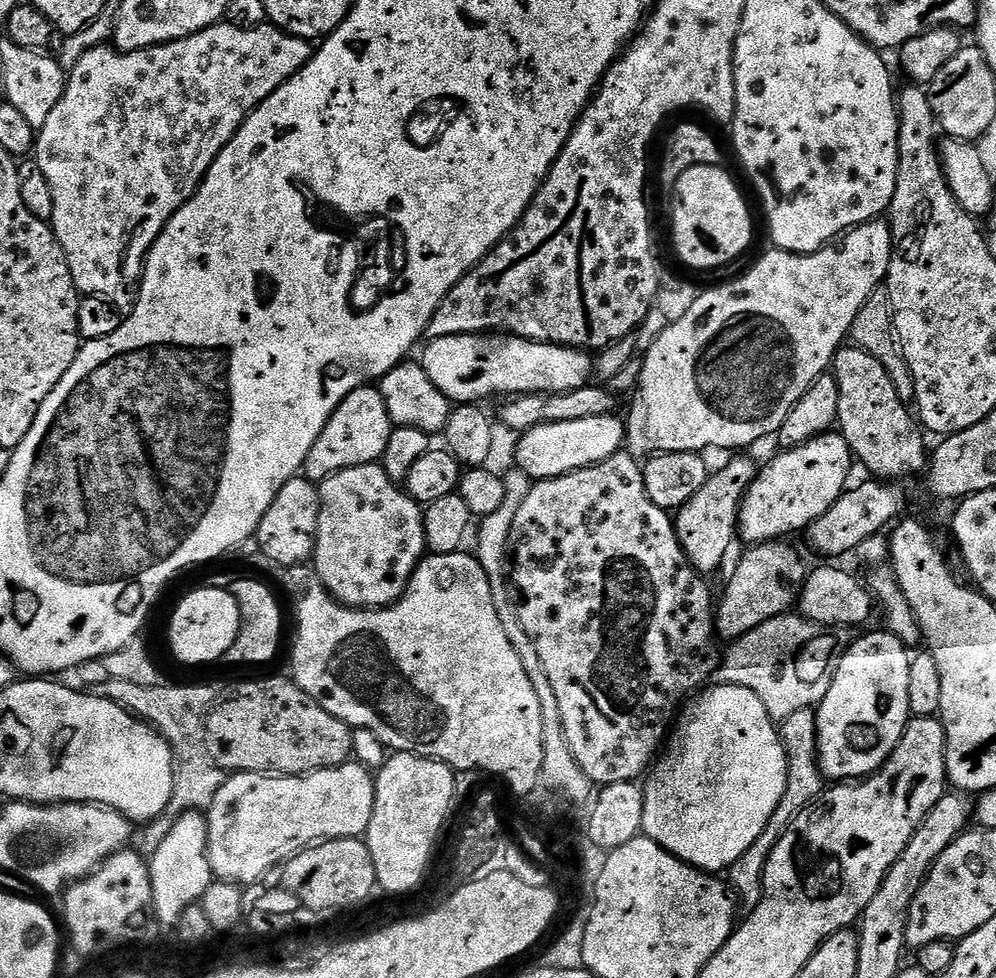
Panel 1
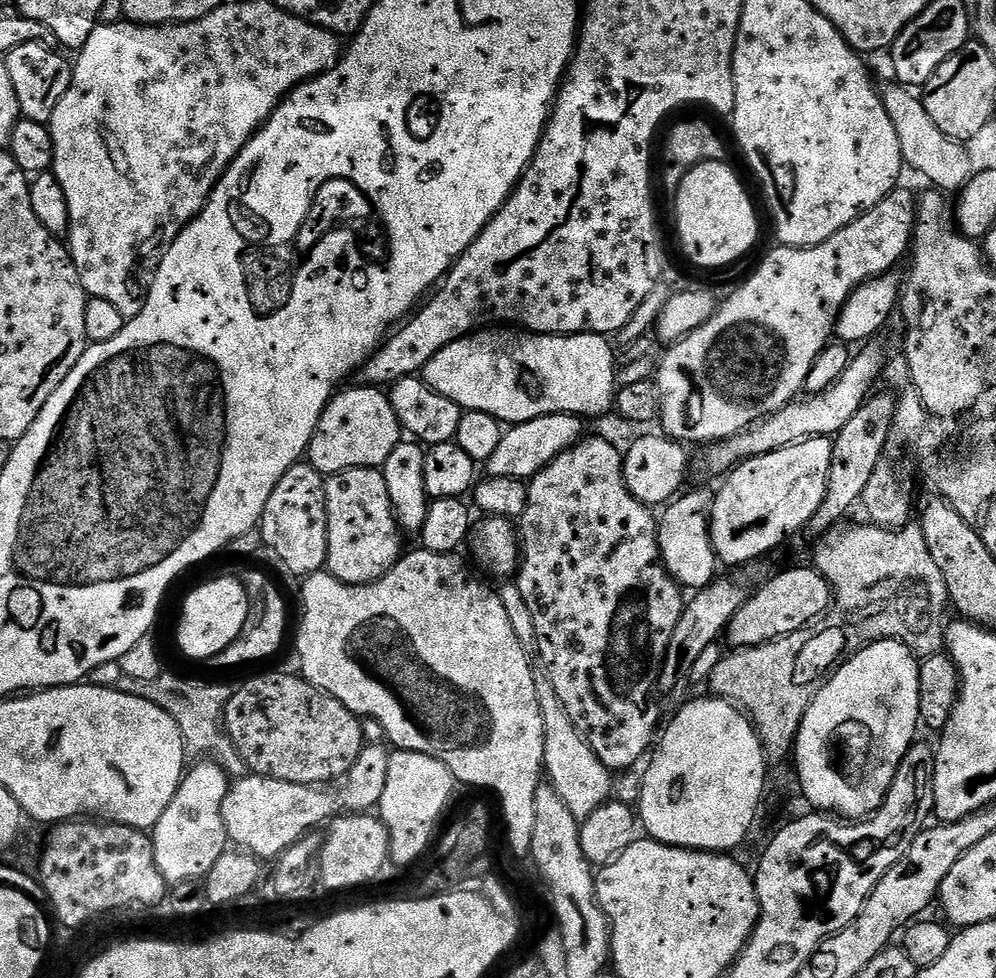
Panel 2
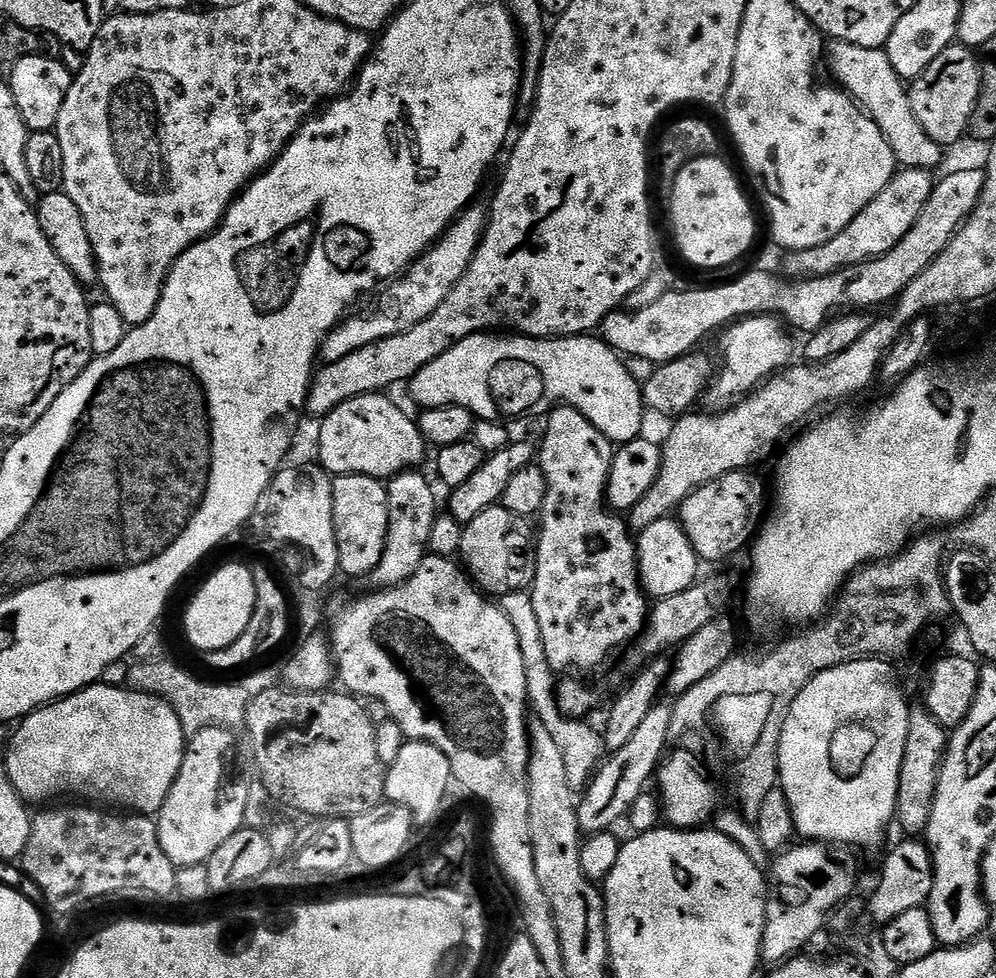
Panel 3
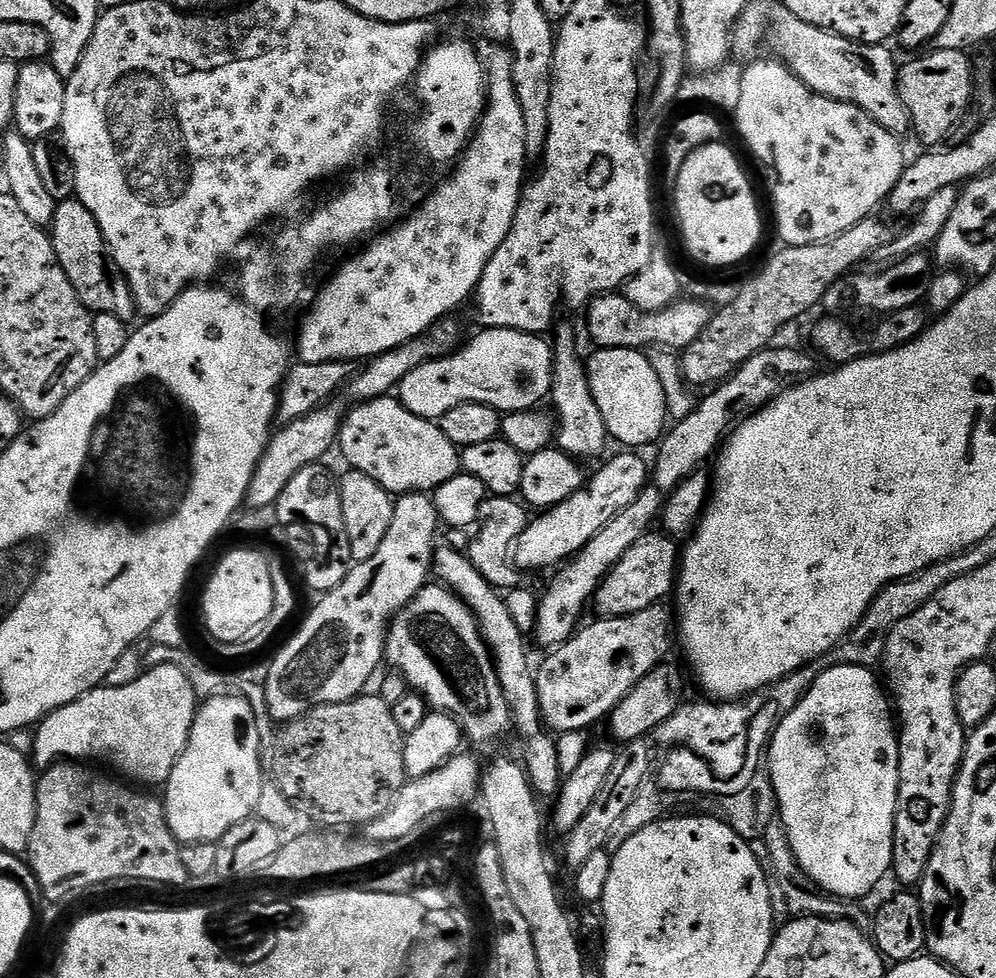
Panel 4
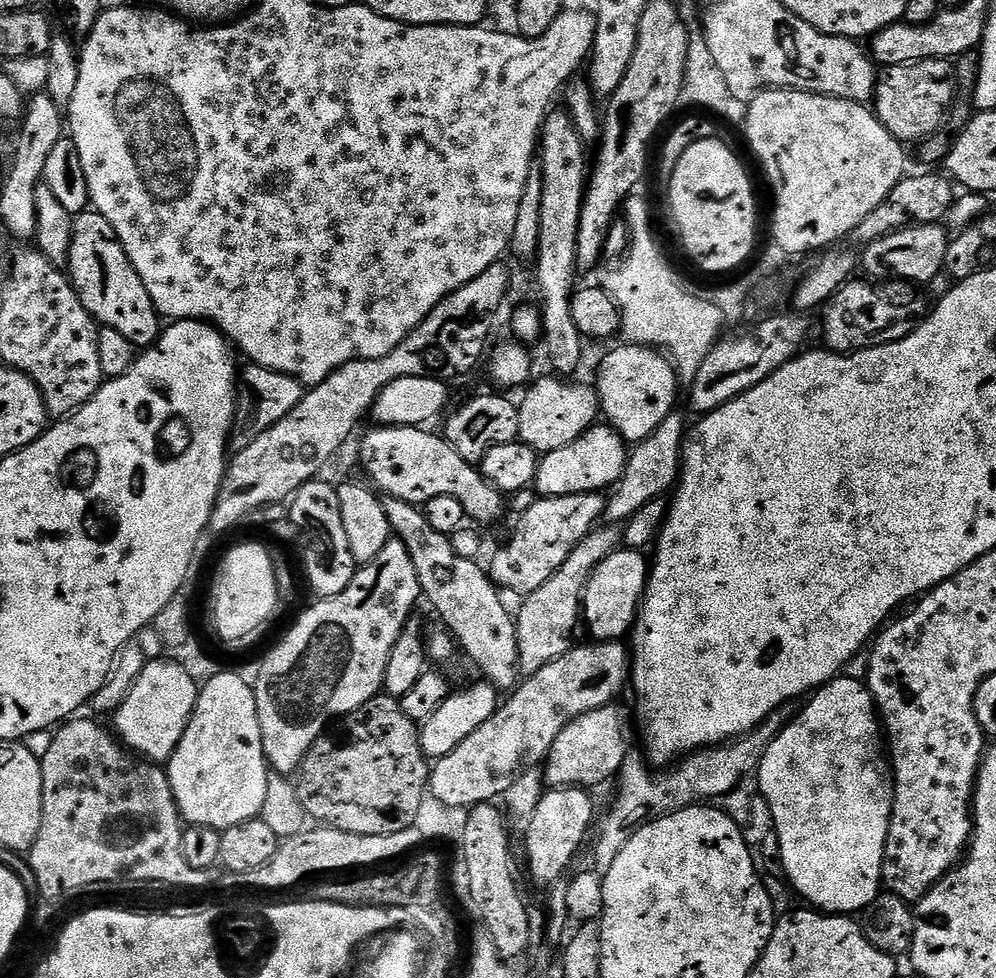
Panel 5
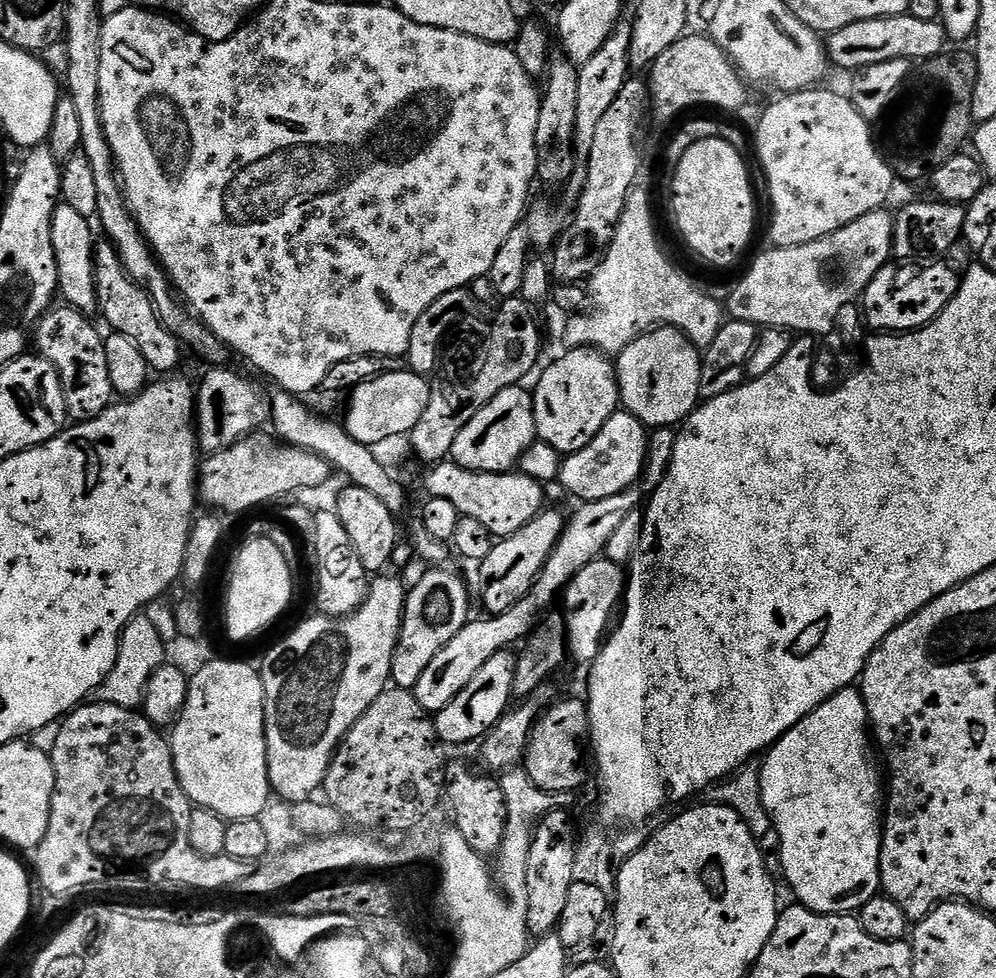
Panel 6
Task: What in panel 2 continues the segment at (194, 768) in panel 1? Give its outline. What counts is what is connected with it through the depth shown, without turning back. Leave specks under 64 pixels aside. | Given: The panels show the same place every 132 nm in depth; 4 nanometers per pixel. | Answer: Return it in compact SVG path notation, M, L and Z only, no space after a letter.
M162 674L158 678L154 678L150 682L142 682L138 678L130 678L122 676L118 685L122 694L130 694L138 698L146 698L146 702L154 702L154 706L162 706L162 710L166 710L166 714L170 714L170 718L174 718L174 722L178 722L178 726L182 730L182 738L185 745L189 749L192 748L196 752L205 752L205 757L214 758L215 763L220 765L223 772L227 774L233 781L243 780L249 775L246 762L242 758L242 754L238 754L238 750L234 746L231 736L228 735L225 725L222 723L224 719L224 707L228 704L230 688L224 684L199 684L196 680L183 680L180 676L168 676Z

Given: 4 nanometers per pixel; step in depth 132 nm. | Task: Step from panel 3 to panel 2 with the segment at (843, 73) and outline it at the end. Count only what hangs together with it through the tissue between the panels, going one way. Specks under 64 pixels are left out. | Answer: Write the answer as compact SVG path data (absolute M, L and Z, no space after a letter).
M889 82L882 88L884 109L890 114L890 122L894 122L894 130L898 134L898 146L902 146L902 158L909 169L913 168L920 176L929 180L933 189L945 194L959 193L973 176L968 149L963 143L951 140L934 122L930 114L926 114L923 99L913 94L909 89Z

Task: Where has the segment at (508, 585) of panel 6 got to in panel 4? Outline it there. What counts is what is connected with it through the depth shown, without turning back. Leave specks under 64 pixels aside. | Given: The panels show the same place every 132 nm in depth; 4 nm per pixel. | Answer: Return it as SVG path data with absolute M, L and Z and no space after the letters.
M620 450L617 456L610 456L593 476L587 477L584 487L566 498L566 502L541 511L537 520L536 517L529 519L526 530L522 530L512 547L510 559L517 569L527 573L536 572L539 568L552 568L555 564L563 565L576 556L611 519L617 518L638 499L650 480L649 465L644 465L640 454L632 450Z

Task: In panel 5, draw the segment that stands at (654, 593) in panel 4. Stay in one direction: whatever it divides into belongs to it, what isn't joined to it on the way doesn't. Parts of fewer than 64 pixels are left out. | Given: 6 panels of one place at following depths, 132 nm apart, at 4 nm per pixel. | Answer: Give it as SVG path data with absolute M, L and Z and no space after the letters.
M621 547L598 562L597 568L590 574L584 592L582 624L584 628L588 627L588 632L592 635L589 637L593 641L623 641L635 629L640 602L648 585L650 567L649 557L643 555L643 551Z

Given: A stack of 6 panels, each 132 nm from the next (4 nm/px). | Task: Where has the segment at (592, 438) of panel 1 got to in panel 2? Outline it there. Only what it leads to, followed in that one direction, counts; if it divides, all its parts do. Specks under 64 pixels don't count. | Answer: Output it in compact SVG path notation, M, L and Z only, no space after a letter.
M539 416L530 422L511 425L486 462L487 475L525 482L531 480L551 460L558 458L558 454L573 448L581 440L585 435L584 424L579 416Z

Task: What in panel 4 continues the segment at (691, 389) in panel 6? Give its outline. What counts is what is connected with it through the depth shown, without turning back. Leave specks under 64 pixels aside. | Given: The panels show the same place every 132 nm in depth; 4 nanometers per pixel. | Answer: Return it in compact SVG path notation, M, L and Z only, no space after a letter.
M600 348L594 352L586 360L588 385L598 410L602 410L602 422L606 422L609 437L628 450L640 450L643 444L655 445L665 435L670 419L668 399L658 374L654 374L651 359L638 348Z

